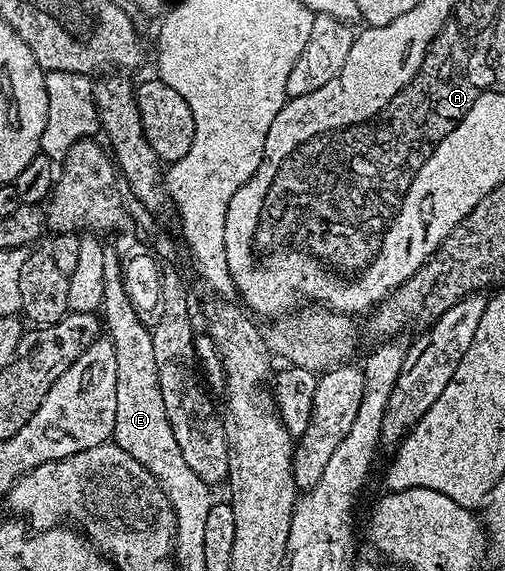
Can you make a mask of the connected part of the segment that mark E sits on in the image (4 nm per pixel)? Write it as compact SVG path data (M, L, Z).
M108 252L105 256L105 292L101 318L106 333L116 348L117 358L117 414L113 435L114 445L120 446L133 460L137 460L161 484L172 505L187 504L187 514L198 515L201 508L212 505L212 487L197 476L185 462L181 449L165 412L165 403L158 386L156 361L153 360L152 331L126 294L120 255Z

